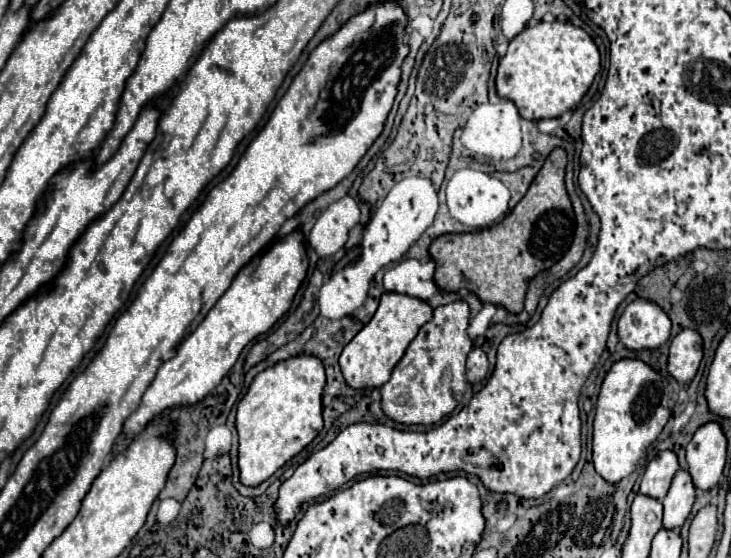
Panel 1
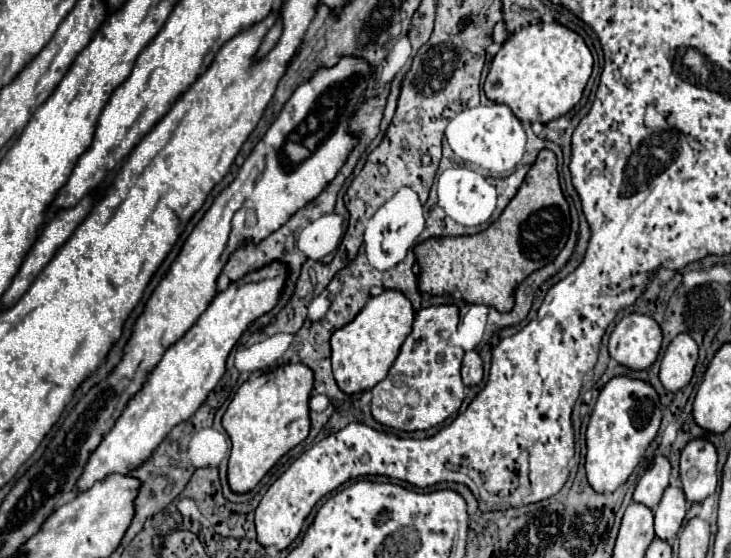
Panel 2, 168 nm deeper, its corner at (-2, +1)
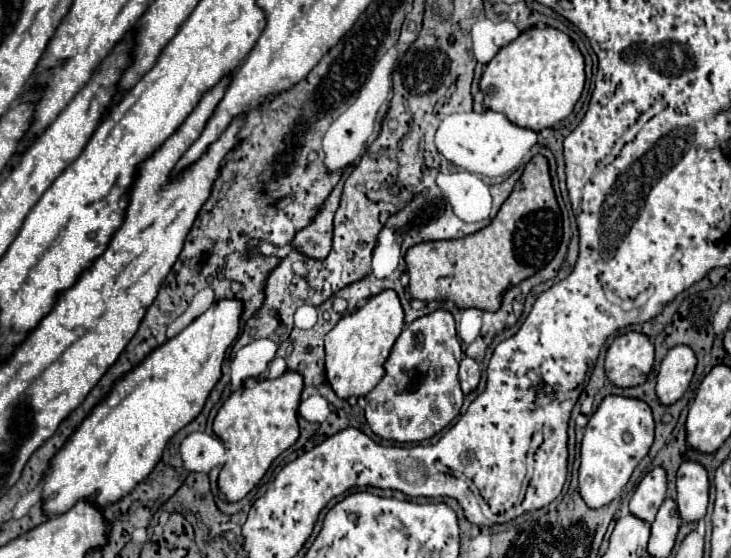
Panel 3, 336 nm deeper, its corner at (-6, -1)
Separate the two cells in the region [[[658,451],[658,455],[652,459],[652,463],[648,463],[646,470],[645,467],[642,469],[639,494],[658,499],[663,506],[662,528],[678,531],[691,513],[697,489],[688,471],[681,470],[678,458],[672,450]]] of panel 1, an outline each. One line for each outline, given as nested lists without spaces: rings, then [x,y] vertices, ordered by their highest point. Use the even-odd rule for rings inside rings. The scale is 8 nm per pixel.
[[[658,449],[658,451],[658,455],[652,459],[652,463],[648,463],[646,470],[645,467],[642,469],[639,494],[661,502],[668,493],[672,478],[681,468],[672,450]]]
[[[679,470],[672,478],[668,493],[661,501],[663,506],[662,528],[679,530],[690,515],[695,503],[697,489],[688,471]]]

